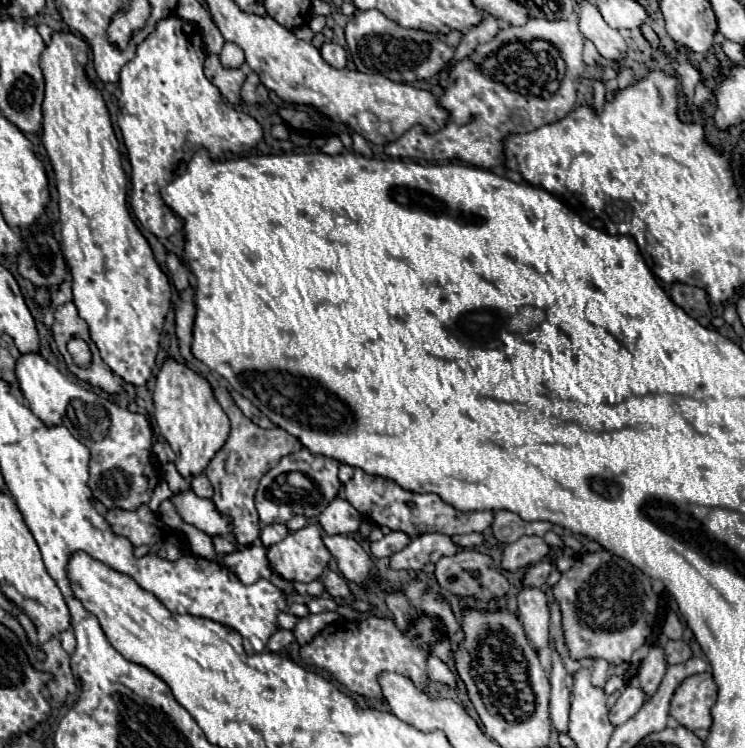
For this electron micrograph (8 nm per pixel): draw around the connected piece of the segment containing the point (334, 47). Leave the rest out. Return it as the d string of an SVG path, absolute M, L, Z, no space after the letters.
M325 43L325 45L321 47L321 55L323 55L323 59L325 59L331 67L335 67L335 69L343 69L345 63L347 63L347 53L345 53L345 49L343 49L341 45L337 45L337 43Z

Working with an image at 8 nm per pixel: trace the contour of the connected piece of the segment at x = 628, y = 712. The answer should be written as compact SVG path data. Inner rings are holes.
M627 685L627 687L623 689L621 697L617 699L615 707L609 711L609 721L611 721L611 725L613 725L613 727L619 727L619 725L623 725L625 721L629 721L629 719L641 709L643 703L645 703L645 693L643 693L641 689L637 689L637 687Z

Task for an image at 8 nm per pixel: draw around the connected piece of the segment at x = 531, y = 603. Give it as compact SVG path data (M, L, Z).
M521 589L519 599L519 619L523 623L525 635L535 651L543 649L549 639L549 607L547 597L541 589Z

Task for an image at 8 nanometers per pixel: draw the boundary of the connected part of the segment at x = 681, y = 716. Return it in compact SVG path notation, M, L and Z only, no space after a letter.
M697 673L687 677L671 697L669 713L687 729L711 727L711 705L717 697L717 685L711 673Z

